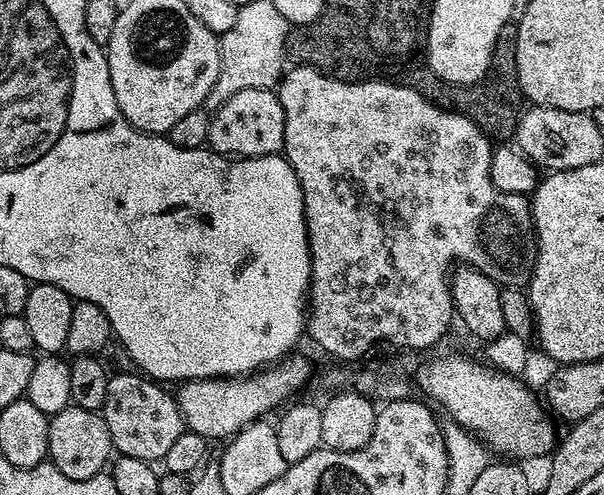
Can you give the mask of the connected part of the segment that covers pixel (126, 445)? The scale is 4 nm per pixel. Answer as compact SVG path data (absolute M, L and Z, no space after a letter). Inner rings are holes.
M131 371L112 374L108 378L101 414L109 429L112 448L119 455L137 457L137 461L155 465L163 460L165 452L177 442L177 437L181 437L185 429L183 414L178 398L172 392L170 395L166 386L142 373Z

